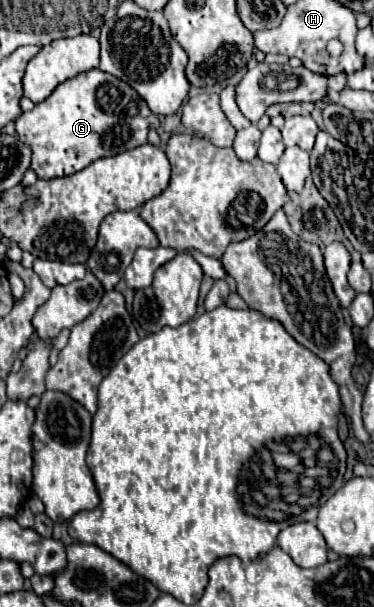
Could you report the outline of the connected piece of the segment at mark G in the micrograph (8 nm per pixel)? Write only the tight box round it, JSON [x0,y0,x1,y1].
[16,68,156,180]

